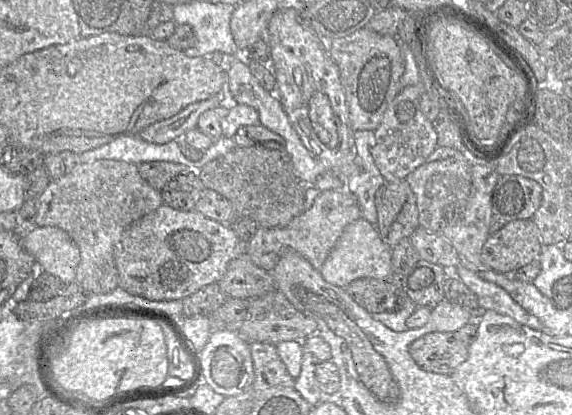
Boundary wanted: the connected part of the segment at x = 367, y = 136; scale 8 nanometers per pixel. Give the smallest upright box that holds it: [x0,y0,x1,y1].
[345,130,386,226]

